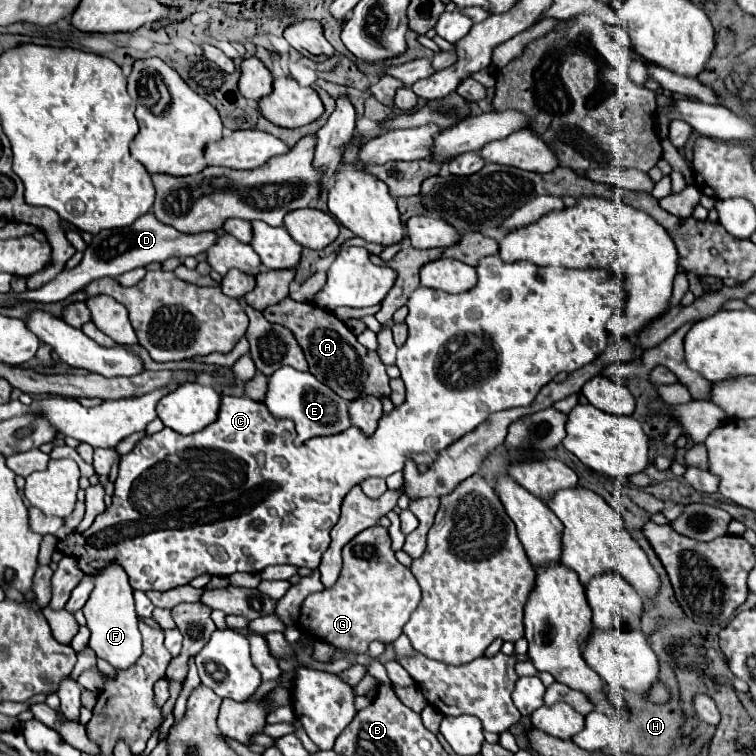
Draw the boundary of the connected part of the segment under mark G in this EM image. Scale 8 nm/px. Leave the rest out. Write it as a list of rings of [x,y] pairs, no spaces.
[[[371,526],[345,546],[343,570],[337,584],[303,602],[297,628],[345,652],[365,654],[373,640],[383,644],[397,640],[419,602],[421,588],[411,570],[395,558],[389,532],[383,526]]]

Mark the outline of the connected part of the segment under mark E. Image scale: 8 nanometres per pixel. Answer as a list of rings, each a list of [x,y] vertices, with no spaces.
[[[281,366],[271,376],[267,376],[265,406],[275,418],[291,418],[295,422],[297,444],[303,444],[305,440],[315,436],[339,434],[351,424],[347,414],[347,402],[341,396],[337,396],[323,382],[317,382],[317,378],[311,372],[299,372],[291,366]]]

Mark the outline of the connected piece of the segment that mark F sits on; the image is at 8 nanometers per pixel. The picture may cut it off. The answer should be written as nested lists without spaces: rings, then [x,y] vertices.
[[[111,562],[93,576],[95,588],[83,606],[87,626],[91,630],[89,646],[99,658],[105,658],[113,668],[129,668],[141,656],[141,634],[137,628],[137,612],[133,602],[133,588],[125,570]]]

